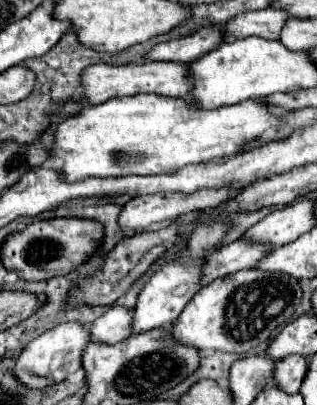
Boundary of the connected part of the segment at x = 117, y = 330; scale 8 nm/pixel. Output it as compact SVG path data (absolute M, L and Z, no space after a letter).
M114 305L90 325L90 341L106 345L124 341L126 337L130 337L130 321L132 311Z

